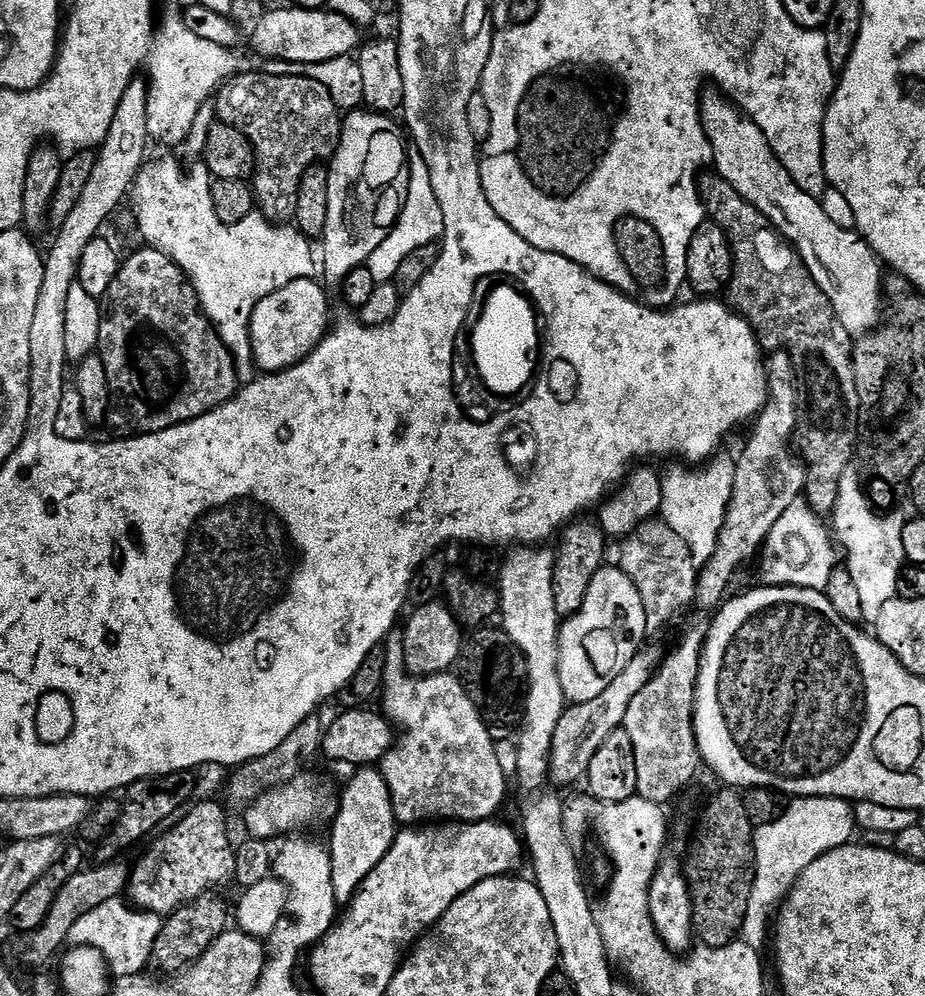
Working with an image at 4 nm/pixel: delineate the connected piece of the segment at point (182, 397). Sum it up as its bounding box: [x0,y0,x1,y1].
[98,247,240,436]

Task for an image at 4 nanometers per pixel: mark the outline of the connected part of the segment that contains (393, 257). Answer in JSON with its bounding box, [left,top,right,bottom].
[366,152,445,283]

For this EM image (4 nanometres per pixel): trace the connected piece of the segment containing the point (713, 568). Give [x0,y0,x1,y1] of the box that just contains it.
[695,352,806,610]

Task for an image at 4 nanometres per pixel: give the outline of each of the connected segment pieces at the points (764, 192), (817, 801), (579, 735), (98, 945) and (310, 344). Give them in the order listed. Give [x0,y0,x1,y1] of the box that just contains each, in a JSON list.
[[700,91,882,338],[755,796,857,897],[550,650,657,784],[68,899,161,977],[250,279,330,373]]

